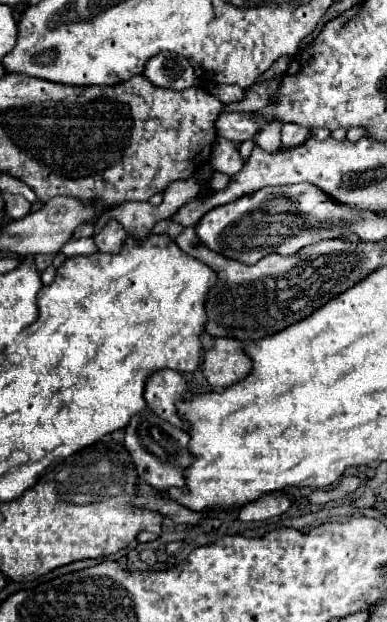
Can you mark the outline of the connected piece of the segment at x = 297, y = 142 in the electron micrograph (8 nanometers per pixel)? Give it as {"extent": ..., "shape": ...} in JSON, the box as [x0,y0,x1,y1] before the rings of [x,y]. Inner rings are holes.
{"extent":[281,124,310,148],"shape":[[[285,124],[281,130],[281,146],[283,148],[295,148],[301,146],[305,140],[310,138],[310,130],[297,124]]]}

